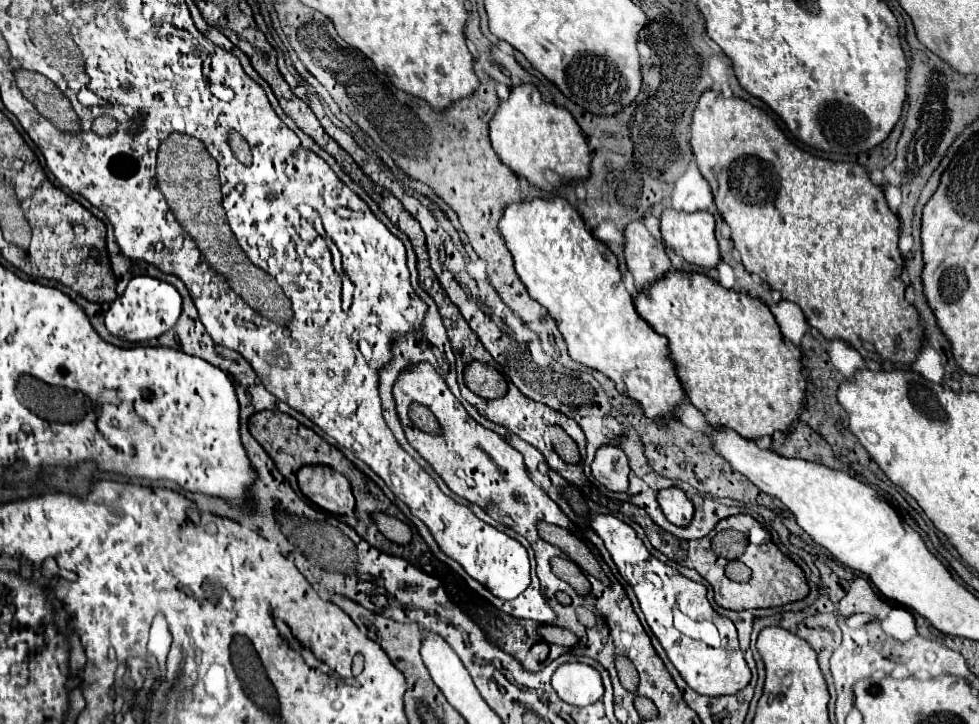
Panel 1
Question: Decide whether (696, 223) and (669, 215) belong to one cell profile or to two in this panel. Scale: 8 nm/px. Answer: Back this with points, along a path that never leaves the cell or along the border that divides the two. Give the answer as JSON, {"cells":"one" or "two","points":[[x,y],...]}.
{"cells":"one","points":[[683,219]]}

